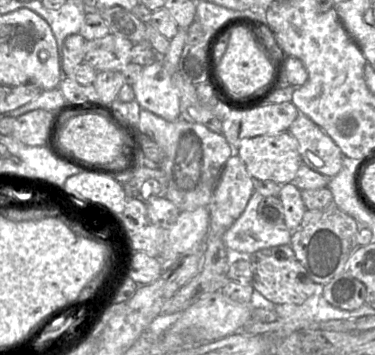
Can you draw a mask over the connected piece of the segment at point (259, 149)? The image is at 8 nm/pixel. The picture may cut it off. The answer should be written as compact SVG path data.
M289 131L245 139L237 146L236 155L255 181L270 180L285 185L292 182L297 170L302 166L298 141Z

